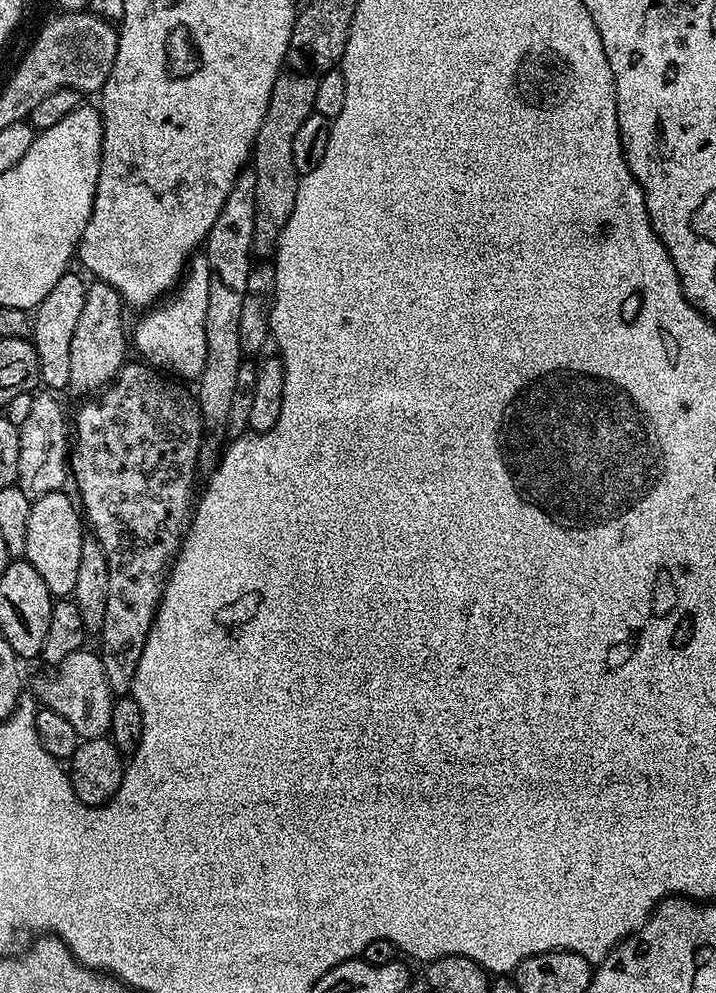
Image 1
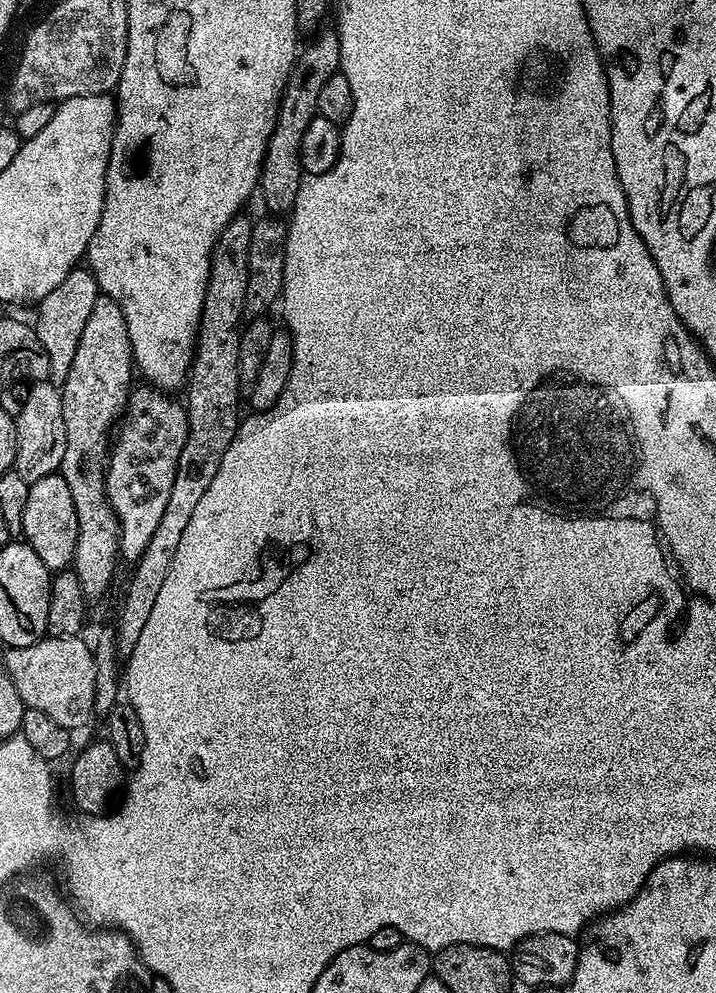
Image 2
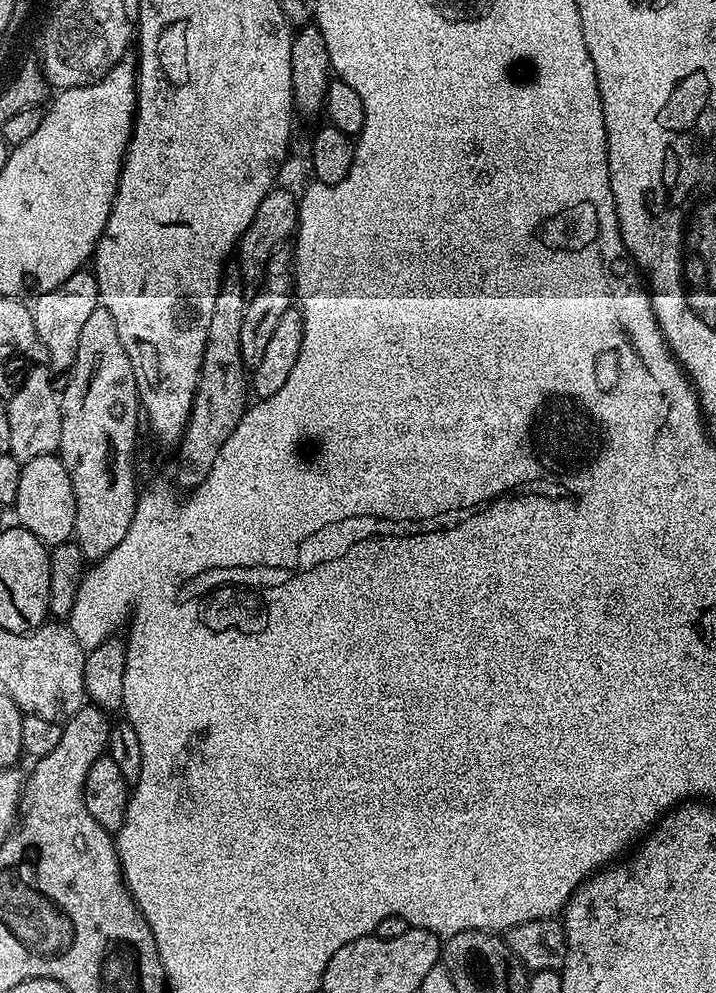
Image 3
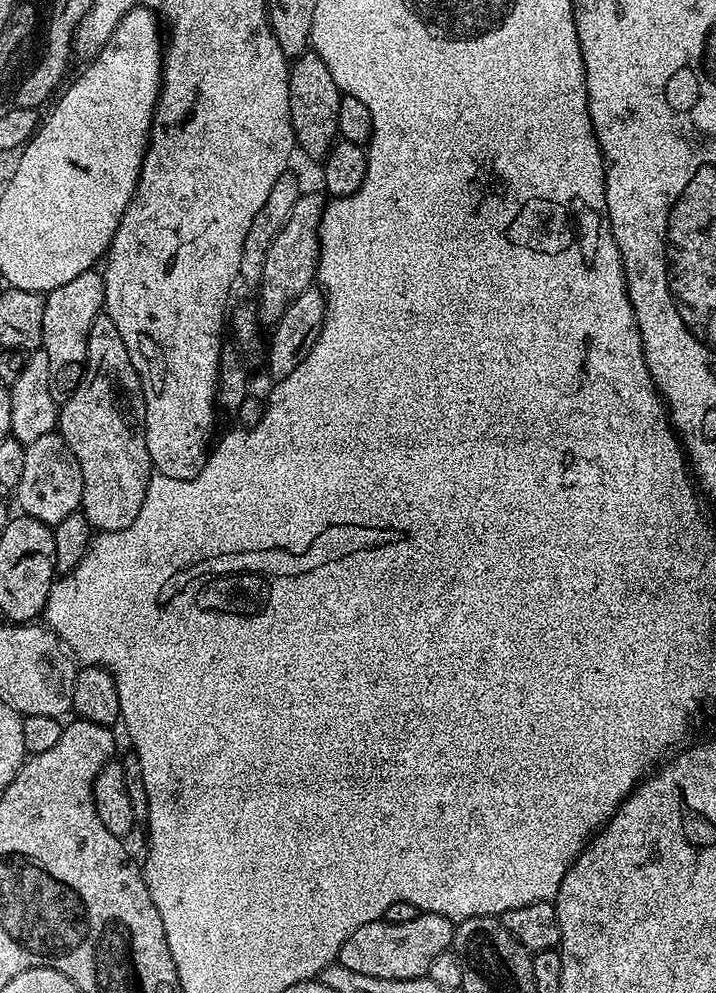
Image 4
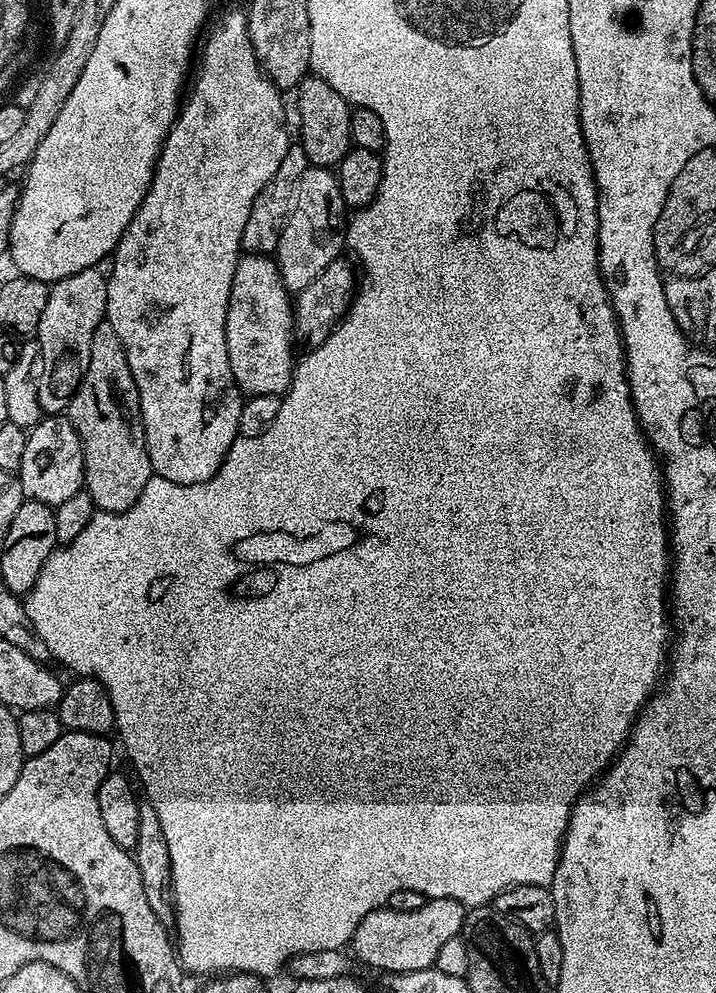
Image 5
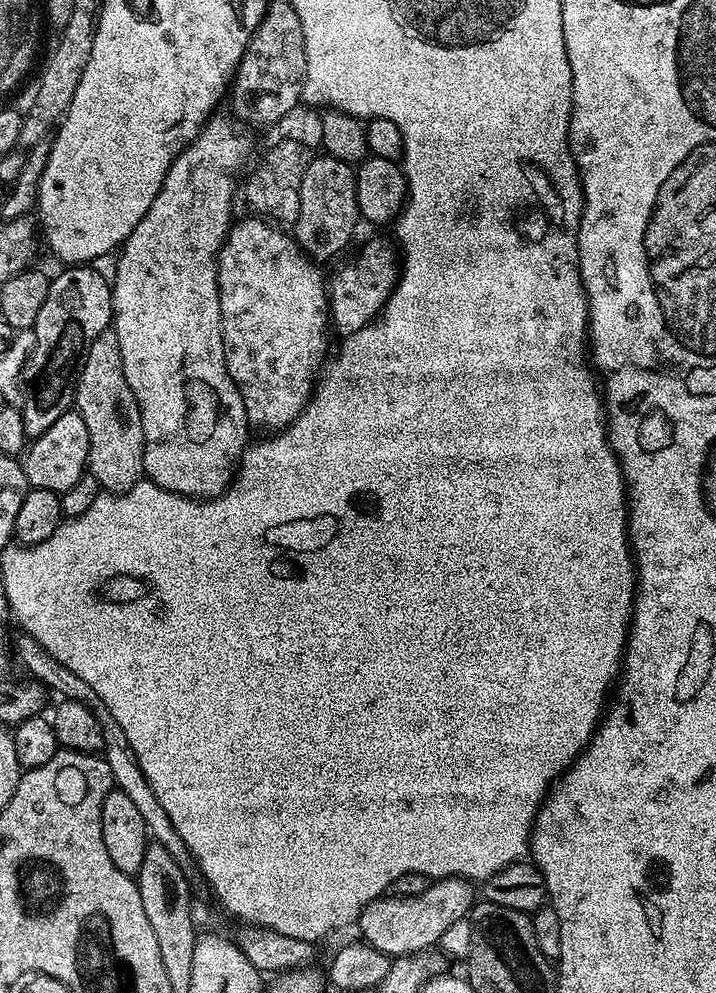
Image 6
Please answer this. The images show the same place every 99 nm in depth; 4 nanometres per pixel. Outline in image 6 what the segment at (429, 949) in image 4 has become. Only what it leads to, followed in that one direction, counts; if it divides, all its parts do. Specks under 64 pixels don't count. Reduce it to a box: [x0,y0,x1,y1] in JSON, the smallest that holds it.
[358,876,473,958]

